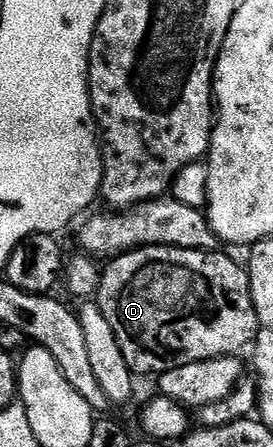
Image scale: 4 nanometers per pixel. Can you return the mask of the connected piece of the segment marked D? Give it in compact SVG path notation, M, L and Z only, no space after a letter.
M141 246L137 250L128 250L112 259L102 269L101 283L97 285L95 301L103 316L107 316L107 324L115 332L115 340L119 340L119 348L123 348L123 356L127 360L130 370L134 375L153 374L159 376L171 368L183 368L183 364L195 364L199 360L208 358L227 358L240 355L240 350L248 351L257 340L257 313L253 307L253 297L249 287L249 271L244 265L241 266L233 258L228 258L222 252L211 250L184 250L183 248L171 248L170 246Z

